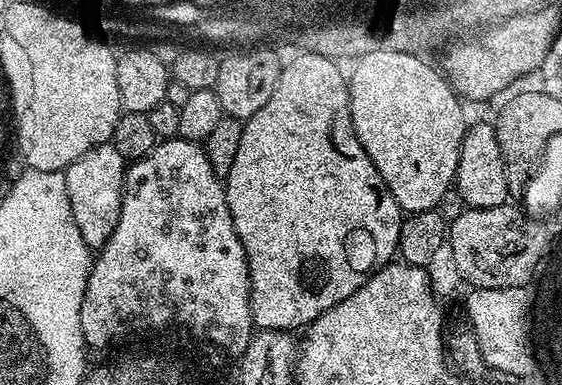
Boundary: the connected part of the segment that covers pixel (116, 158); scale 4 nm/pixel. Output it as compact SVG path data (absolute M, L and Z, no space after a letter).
M112 144L94 146L84 156L80 156L64 173L68 188L68 204L72 204L72 216L76 220L76 228L80 228L80 236L84 236L84 244L92 248L100 248L112 236L116 224L120 220L122 207L122 183L126 176L127 159L116 152Z

